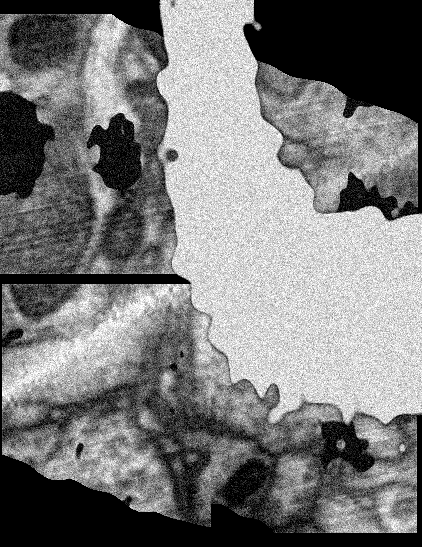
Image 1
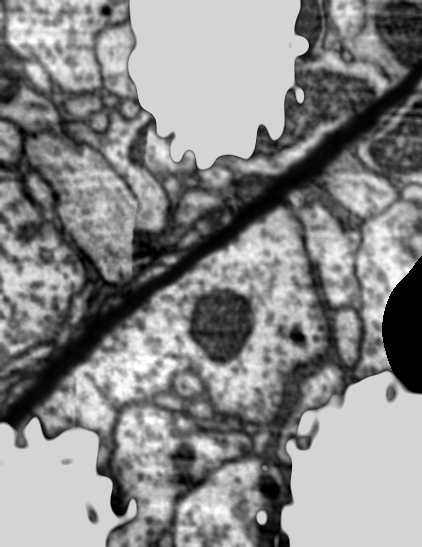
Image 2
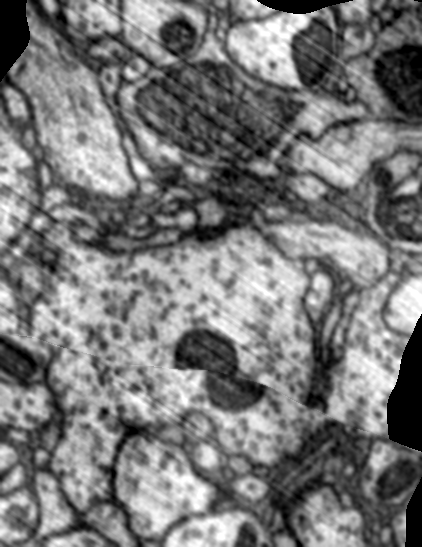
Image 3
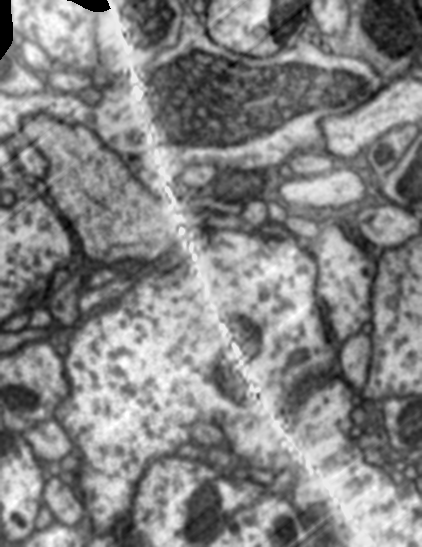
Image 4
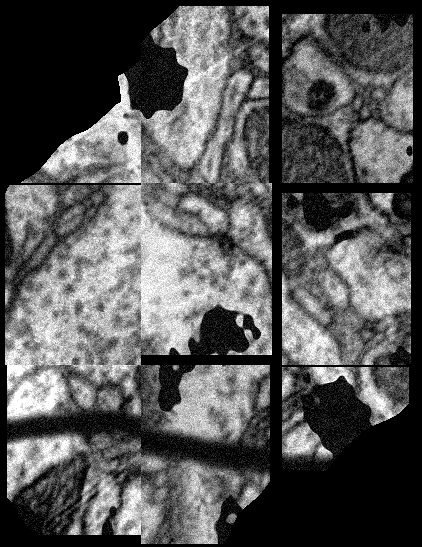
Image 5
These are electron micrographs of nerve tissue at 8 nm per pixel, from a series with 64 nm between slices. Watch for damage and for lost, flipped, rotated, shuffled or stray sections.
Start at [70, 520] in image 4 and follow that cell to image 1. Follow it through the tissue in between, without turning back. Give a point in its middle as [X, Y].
[375, 475]

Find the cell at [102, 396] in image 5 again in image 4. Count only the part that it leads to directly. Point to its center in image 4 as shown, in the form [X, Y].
[207, 435]

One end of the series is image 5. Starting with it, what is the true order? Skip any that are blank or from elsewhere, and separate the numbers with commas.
5, 3, 1, 2, 4

